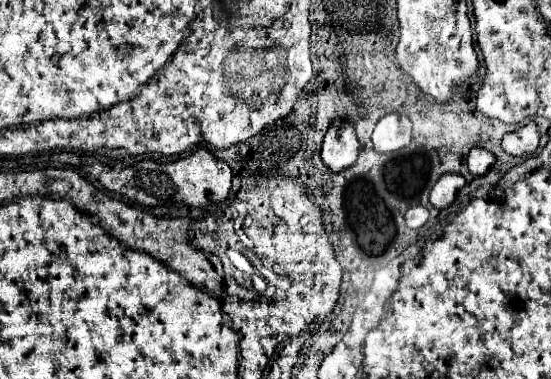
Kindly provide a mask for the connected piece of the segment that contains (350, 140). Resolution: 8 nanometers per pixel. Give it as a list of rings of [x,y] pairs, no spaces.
[[[334,121],[324,135],[322,161],[332,173],[342,173],[358,159],[360,143],[348,121]]]

